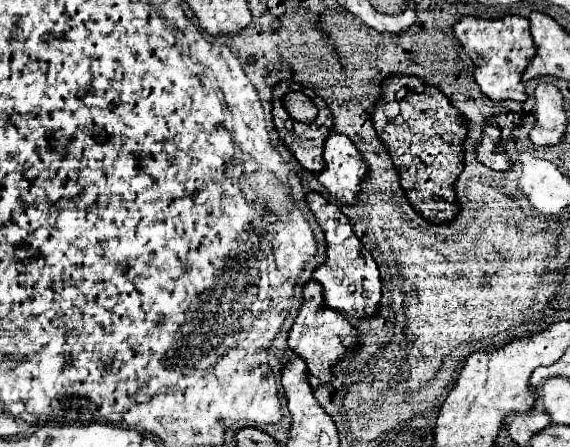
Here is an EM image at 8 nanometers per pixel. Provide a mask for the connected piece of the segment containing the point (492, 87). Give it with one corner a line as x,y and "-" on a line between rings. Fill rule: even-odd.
465,16
455,24
455,36
459,38
465,52
475,60
475,80
481,86
483,94
491,100
515,100
525,102
525,84
521,74
527,70
527,64
535,56
537,48
529,30
529,20
523,16
505,16
501,20
481,20

